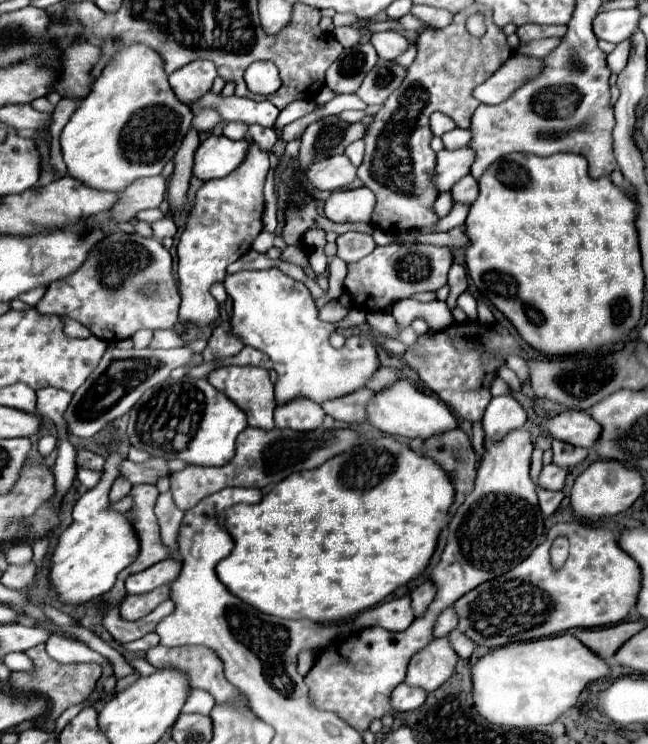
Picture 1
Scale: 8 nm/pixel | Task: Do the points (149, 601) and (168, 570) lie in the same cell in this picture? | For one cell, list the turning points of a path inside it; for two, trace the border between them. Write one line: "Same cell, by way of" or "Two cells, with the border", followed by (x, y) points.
Two cells, with the border (125, 594), (142, 595), (154, 591), (155, 589), (157, 589), (157, 587), (165, 585), (165, 583), (172, 583)

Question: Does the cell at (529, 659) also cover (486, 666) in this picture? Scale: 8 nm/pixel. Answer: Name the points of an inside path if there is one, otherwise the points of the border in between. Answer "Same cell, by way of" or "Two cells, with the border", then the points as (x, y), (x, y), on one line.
Same cell, by way of (507, 661)

